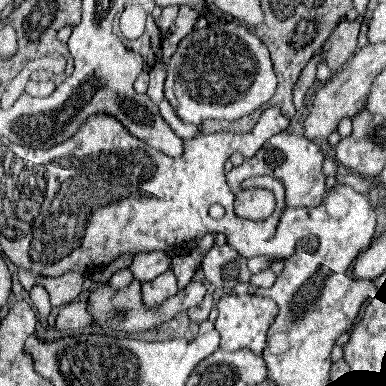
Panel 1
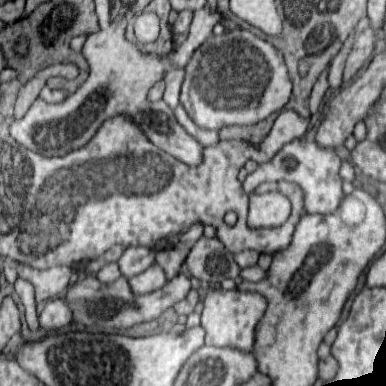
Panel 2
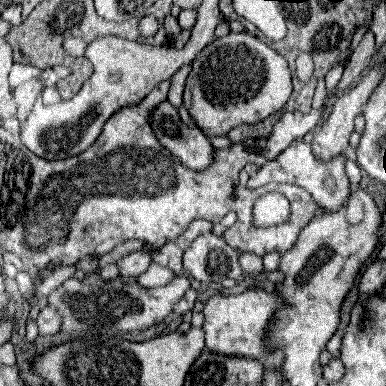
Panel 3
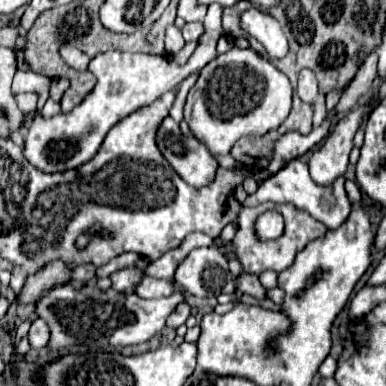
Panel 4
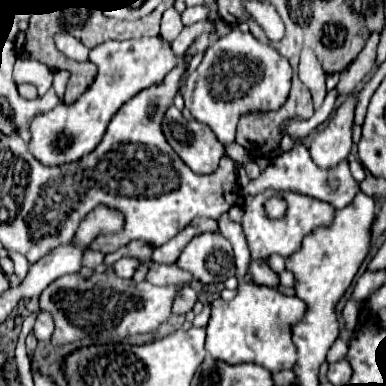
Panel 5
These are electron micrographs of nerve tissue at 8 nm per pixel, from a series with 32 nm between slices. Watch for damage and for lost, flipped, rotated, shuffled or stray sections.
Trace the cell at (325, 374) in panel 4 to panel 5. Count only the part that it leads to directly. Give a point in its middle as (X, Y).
(338, 352)

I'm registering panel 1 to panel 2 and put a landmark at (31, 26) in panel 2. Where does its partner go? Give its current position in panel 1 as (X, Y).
(17, 20)

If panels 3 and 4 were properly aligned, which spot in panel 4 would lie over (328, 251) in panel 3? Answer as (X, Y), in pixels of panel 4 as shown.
(323, 270)

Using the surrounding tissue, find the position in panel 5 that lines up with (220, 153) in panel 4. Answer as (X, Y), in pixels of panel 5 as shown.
(221, 138)

